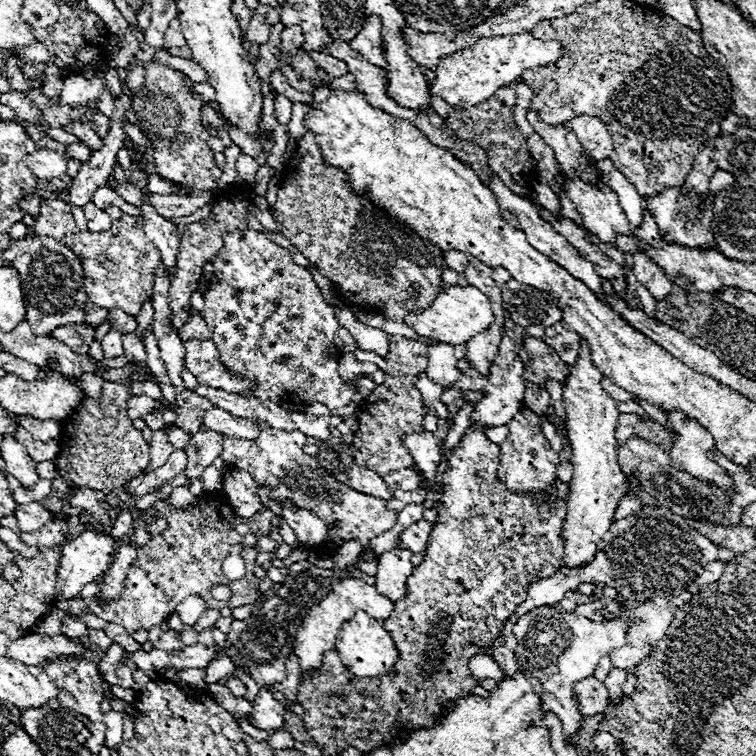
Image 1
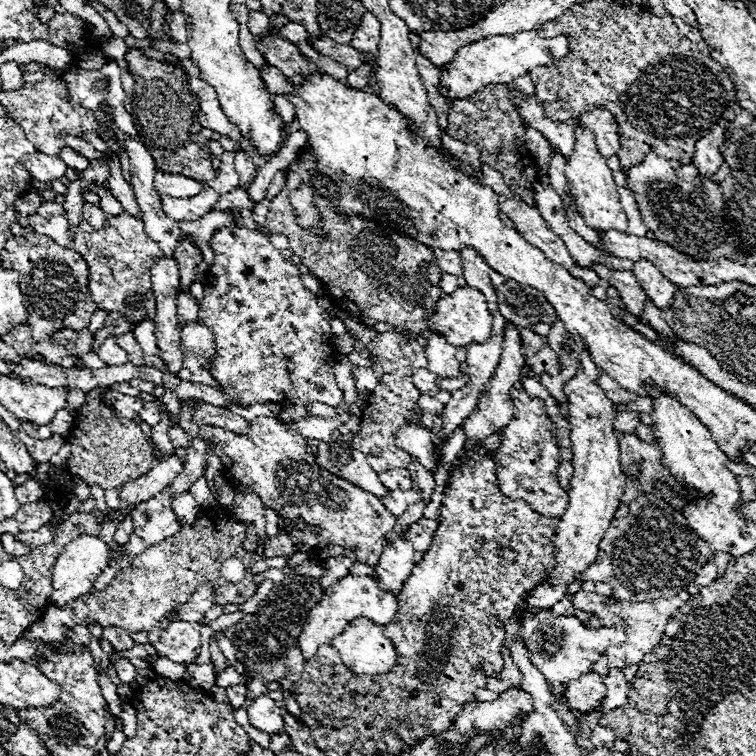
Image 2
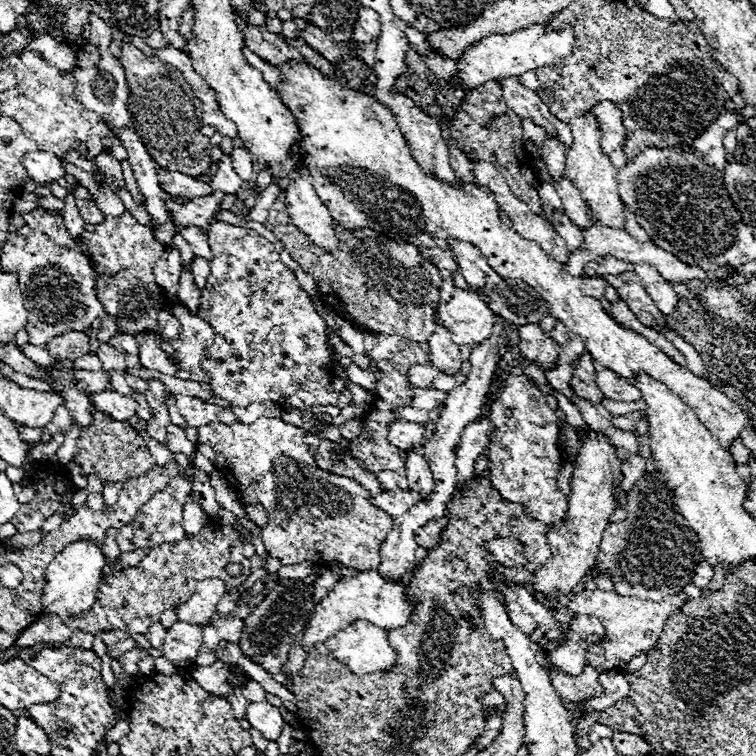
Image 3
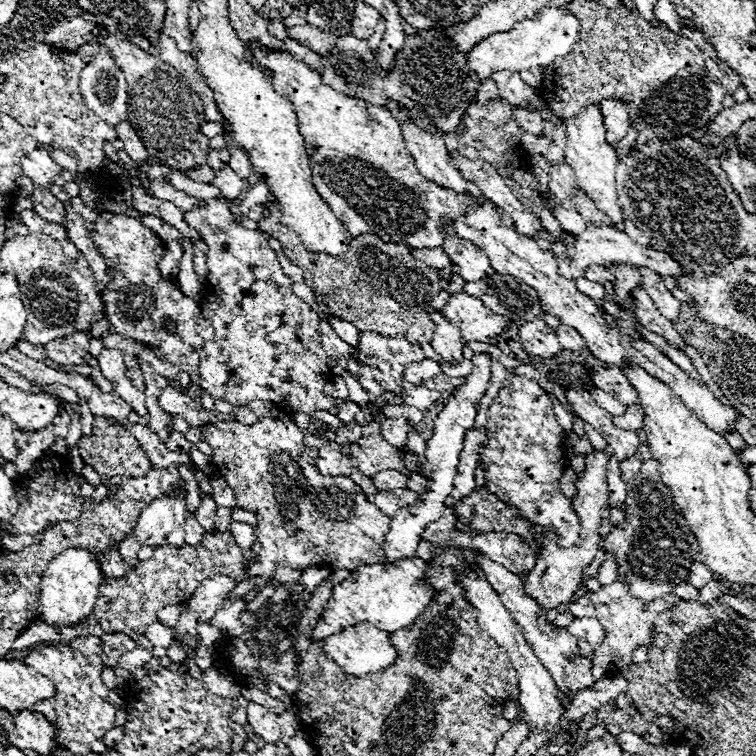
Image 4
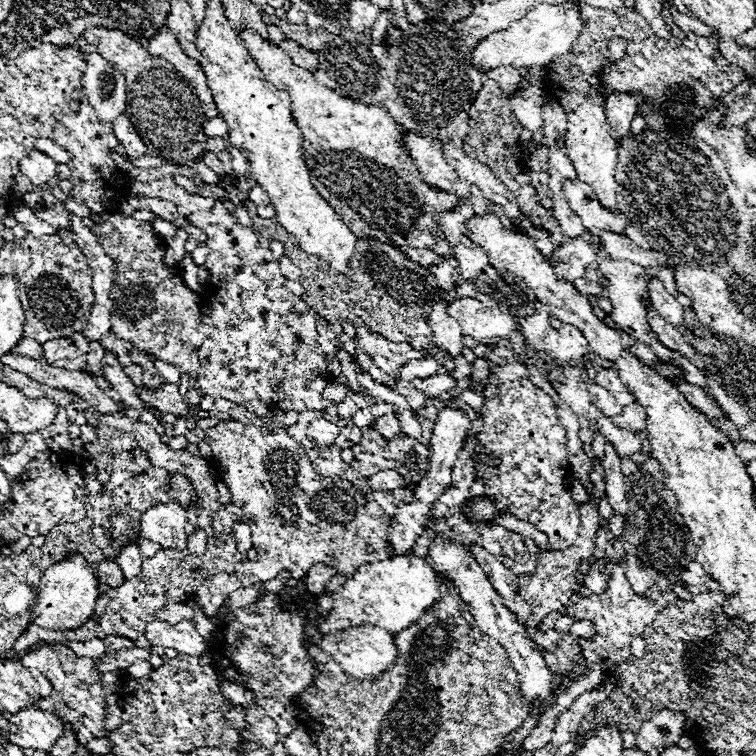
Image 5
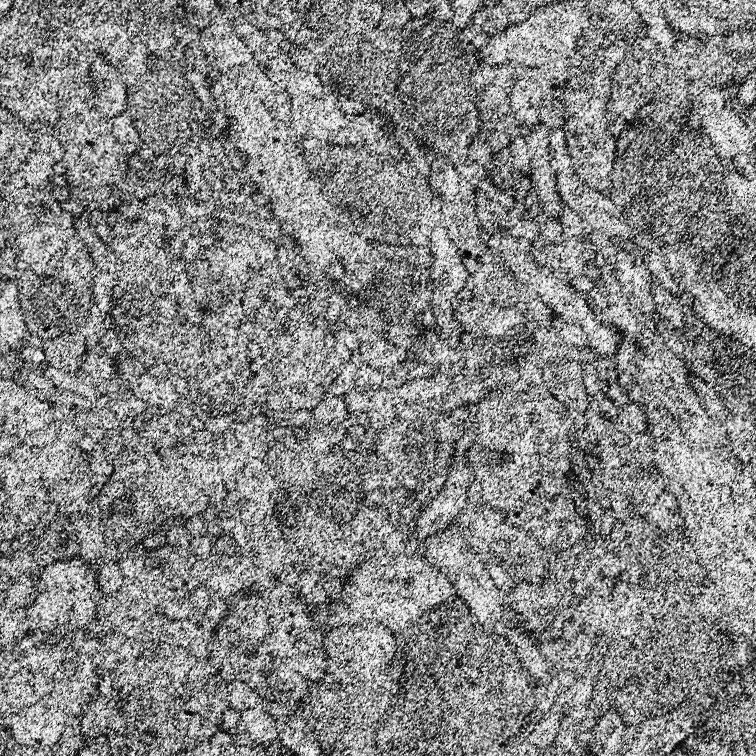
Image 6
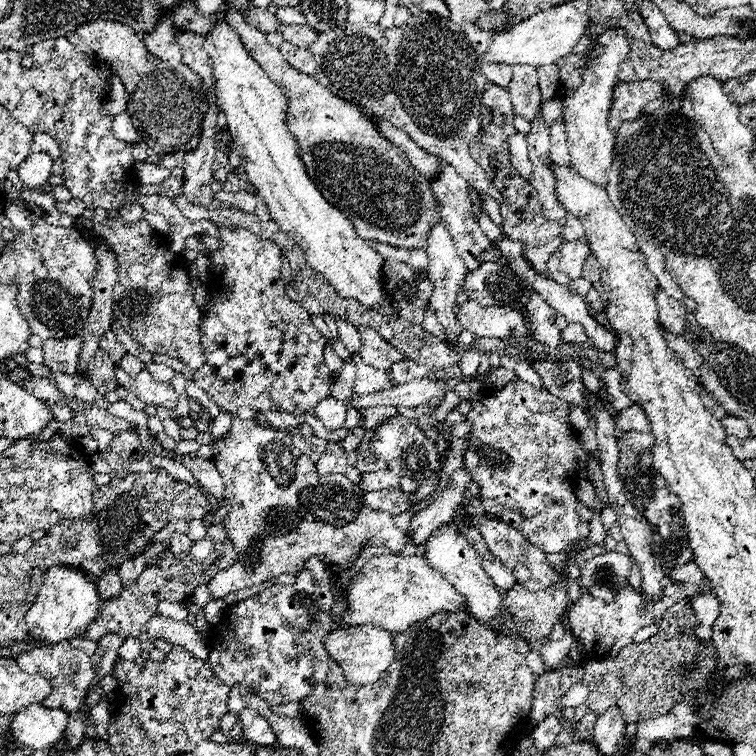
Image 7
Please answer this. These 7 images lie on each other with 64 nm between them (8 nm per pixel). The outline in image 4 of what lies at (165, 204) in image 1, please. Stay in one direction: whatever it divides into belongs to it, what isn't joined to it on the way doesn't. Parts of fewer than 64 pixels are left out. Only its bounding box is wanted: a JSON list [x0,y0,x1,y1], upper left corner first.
[184,196,334,414]

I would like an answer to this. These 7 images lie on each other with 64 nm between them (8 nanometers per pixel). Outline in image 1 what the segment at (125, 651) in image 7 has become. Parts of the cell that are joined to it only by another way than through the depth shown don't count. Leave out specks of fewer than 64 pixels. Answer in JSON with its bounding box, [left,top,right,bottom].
[116,664,134,688]

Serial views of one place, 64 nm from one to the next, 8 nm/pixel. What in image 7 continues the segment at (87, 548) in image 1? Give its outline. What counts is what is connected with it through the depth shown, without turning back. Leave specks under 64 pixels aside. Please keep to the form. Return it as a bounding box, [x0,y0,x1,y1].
[24,568,102,646]

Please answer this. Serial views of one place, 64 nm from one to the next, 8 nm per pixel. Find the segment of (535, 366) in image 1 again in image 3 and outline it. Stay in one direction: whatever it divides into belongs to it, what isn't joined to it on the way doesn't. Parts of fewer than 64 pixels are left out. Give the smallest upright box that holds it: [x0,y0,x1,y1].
[518,324,560,366]

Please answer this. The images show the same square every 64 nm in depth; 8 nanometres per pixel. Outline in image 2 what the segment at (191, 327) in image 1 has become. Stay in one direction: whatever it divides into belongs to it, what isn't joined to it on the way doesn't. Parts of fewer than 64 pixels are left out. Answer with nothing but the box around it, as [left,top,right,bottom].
[178,292,198,320]

